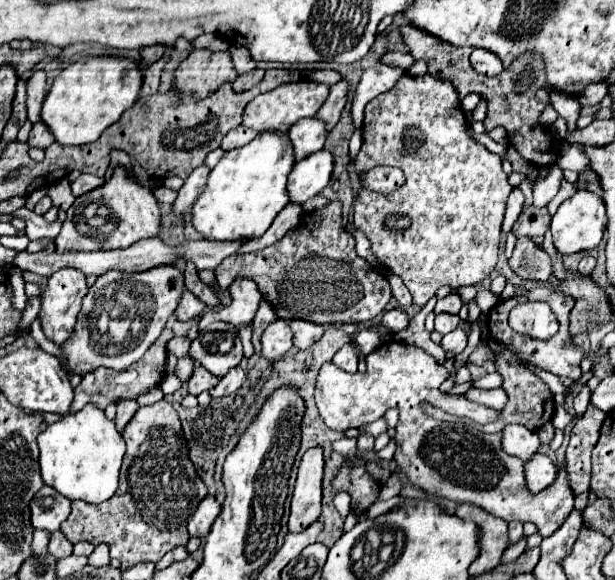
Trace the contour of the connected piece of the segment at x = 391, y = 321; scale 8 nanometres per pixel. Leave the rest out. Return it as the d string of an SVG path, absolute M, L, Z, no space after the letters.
M392 309L382 315L382 325L390 327L392 331L402 331L408 325L408 315L402 309Z

